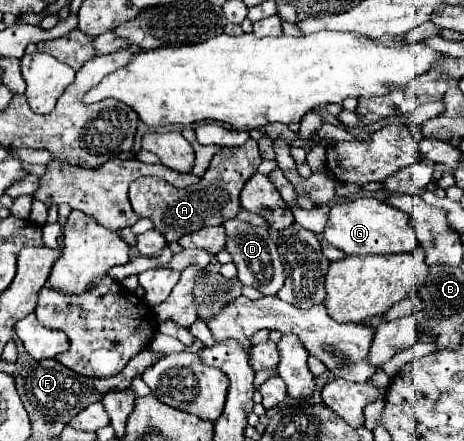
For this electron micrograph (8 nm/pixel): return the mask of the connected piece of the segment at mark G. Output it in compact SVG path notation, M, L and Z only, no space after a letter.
M355 198L347 204L331 204L323 236L331 246L345 254L401 254L413 252L419 244L415 230L409 224L409 216L375 198Z

